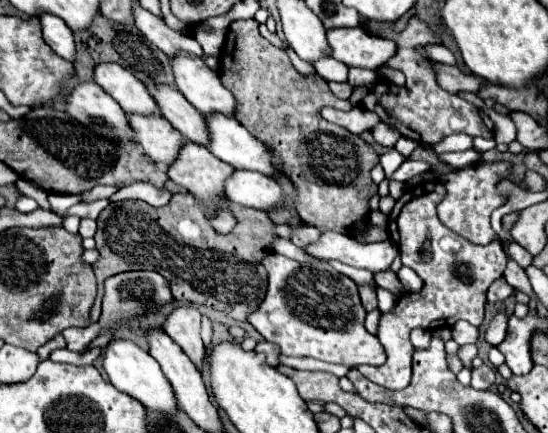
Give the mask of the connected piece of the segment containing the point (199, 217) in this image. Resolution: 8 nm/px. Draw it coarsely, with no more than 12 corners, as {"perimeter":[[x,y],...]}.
{"perimeter":[[226,196],[108,204],[92,264],[104,280],[154,270],[178,302],[238,322],[264,300],[274,224]]}

